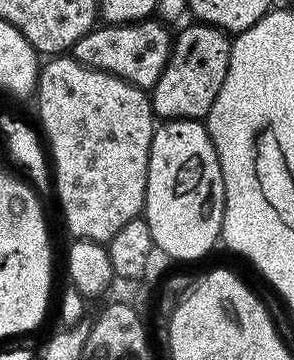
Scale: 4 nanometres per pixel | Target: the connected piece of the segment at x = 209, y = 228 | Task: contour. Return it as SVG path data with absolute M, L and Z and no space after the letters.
M170 119L162 122L153 132L149 168L147 169L147 193L143 217L151 229L154 248L173 259L201 259L213 246L218 246L223 225L225 190L223 173L219 169L219 157L204 122L199 119Z

